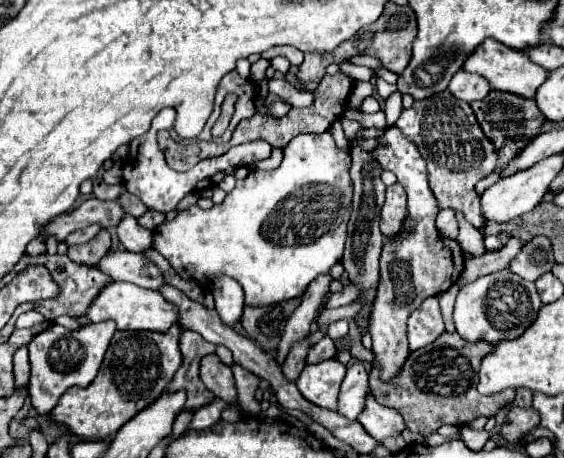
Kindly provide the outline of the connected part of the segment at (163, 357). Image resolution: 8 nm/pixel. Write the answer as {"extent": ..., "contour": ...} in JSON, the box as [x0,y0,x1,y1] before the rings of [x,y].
{"extent":[51,324,183,438],"contour":[[[173,324],[167,332],[115,332],[103,366],[87,388],[71,388],[51,410],[53,420],[67,426],[79,438],[107,438],[127,420],[147,408],[171,382],[183,362],[179,350],[181,328]]]}

